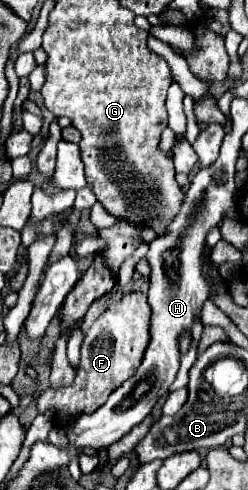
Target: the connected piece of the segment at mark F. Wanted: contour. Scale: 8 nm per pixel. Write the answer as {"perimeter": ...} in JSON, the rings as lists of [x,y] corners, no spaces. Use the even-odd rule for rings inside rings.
{"perimeter":[[[141,291],[125,293],[117,305],[101,313],[85,333],[75,381],[69,387],[49,387],[41,391],[41,395],[37,397],[37,411],[53,411],[53,419],[65,427],[75,417],[99,409],[99,405],[103,405],[107,397],[115,389],[119,389],[119,385],[123,385],[123,381],[127,381],[127,377],[131,377],[131,373],[135,373],[135,369],[139,367],[149,341],[149,317],[151,307],[147,305],[147,295]]]}

